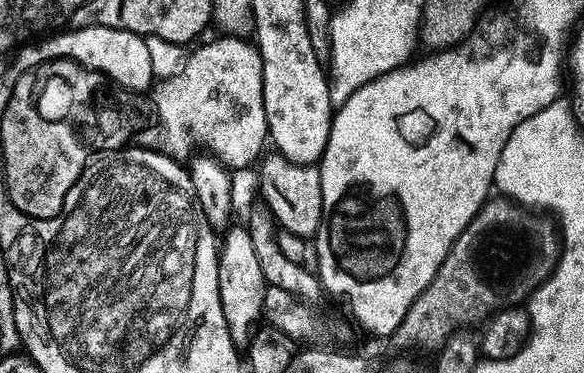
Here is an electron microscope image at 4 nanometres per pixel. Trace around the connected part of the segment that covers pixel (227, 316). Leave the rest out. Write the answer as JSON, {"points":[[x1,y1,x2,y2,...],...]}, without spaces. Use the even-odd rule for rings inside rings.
{"points":[[229,228,225,232,226,241,224,237,220,245,218,286,220,307,224,307,224,319,228,323,234,344,245,347,250,343,252,330,263,320,262,308,267,284,264,271,260,271,260,262,256,259,256,250,252,248,252,235,249,228,234,228]]}

